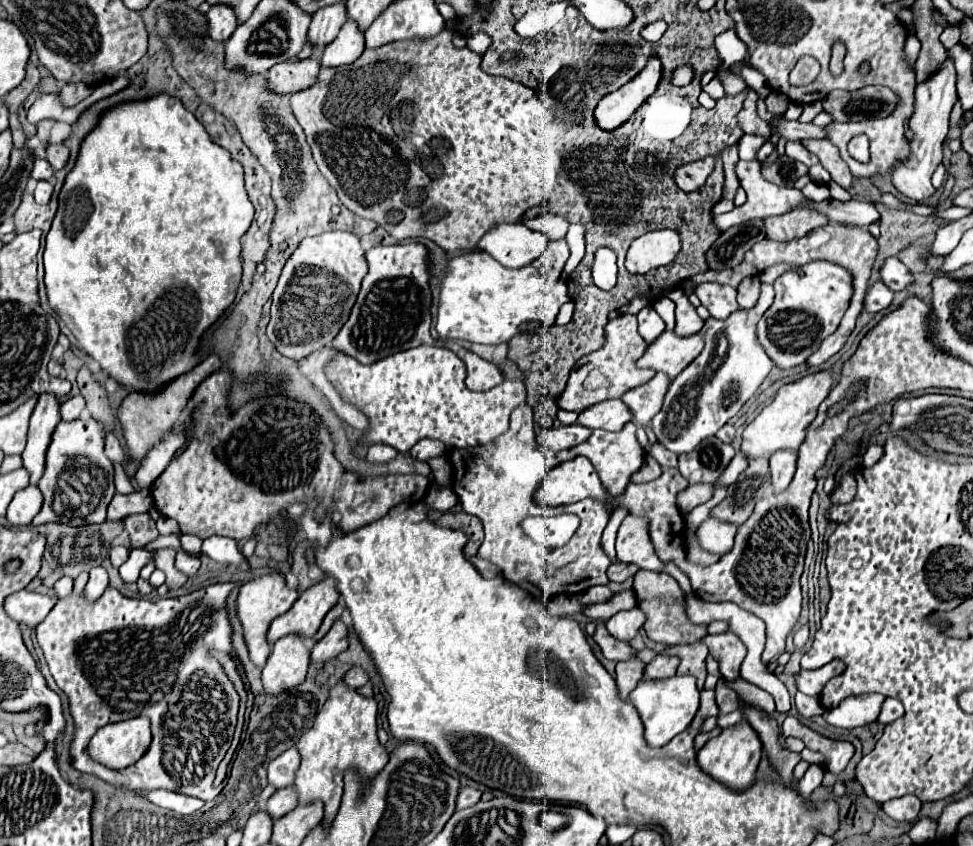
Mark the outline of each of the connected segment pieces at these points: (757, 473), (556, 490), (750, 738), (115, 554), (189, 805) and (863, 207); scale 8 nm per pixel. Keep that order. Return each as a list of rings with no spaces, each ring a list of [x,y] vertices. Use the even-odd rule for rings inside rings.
[[[752,459],[748,469],[740,473],[738,481],[728,487],[728,497],[712,511],[712,515],[720,521],[742,525],[750,517],[754,503],[766,495],[768,487],[770,487],[768,459]]]
[[[576,457],[550,469],[542,487],[536,491],[536,501],[544,505],[568,505],[584,497],[608,497],[596,469],[586,457]]]
[[[740,721],[734,727],[722,729],[722,733],[714,739],[710,739],[700,751],[698,751],[698,765],[718,779],[720,783],[728,785],[734,791],[742,791],[744,787],[750,787],[756,779],[756,767],[762,757],[762,741],[758,739],[756,731],[750,727],[748,721]]]
[[[112,547],[110,549],[110,561],[112,561],[112,565],[114,567],[120,567],[124,561],[128,559],[128,549],[126,547]]]
[[[154,789],[154,791],[136,791],[140,797],[148,799],[150,803],[154,805],[160,805],[160,807],[166,807],[166,809],[172,809],[180,815],[192,815],[196,813],[198,809],[202,809],[204,801],[202,799],[196,799],[196,797],[188,797],[188,795],[182,795],[182,793],[174,793],[174,791],[166,791],[166,789]]]
[[[808,201],[804,205],[812,205],[818,207],[822,213],[828,215],[828,219],[832,223],[842,223],[842,225],[856,225],[856,227],[868,227],[872,223],[876,223],[880,219],[876,207],[872,203],[858,203],[858,201],[850,201],[850,203],[840,203],[840,201],[822,201],[822,203],[814,203]]]

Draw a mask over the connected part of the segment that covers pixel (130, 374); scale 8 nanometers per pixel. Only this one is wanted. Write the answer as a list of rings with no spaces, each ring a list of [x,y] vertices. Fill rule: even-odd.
[[[158,95],[146,101],[118,105],[118,109],[104,115],[98,127],[84,139],[80,147],[78,161],[74,169],[68,173],[66,183],[58,197],[58,213],[54,217],[52,229],[46,237],[44,249],[44,267],[46,267],[46,289],[50,307],[58,313],[58,317],[66,323],[72,335],[78,341],[78,347],[86,351],[94,361],[100,363],[102,371],[116,379],[120,385],[138,393],[156,393],[164,385],[172,383],[176,377],[184,375],[192,367],[196,367],[202,359],[198,355],[202,335],[224,315],[224,311],[234,303],[236,289],[242,279],[242,257],[240,257],[240,237],[248,231],[254,207],[248,201],[242,177],[242,165],[232,161],[230,153],[216,145],[206,129],[194,119],[190,111],[182,107],[182,103],[168,95]]]

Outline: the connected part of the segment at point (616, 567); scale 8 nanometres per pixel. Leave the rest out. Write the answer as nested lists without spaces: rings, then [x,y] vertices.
[[[614,563],[608,569],[608,577],[612,581],[626,581],[628,577],[634,577],[640,569],[636,565],[624,565],[624,563]]]

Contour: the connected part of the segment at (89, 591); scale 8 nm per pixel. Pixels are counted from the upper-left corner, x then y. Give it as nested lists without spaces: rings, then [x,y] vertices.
[[[92,567],[90,569],[90,581],[86,585],[86,597],[94,601],[94,599],[98,599],[104,593],[106,587],[108,587],[108,573],[106,573],[106,569],[104,567]]]

